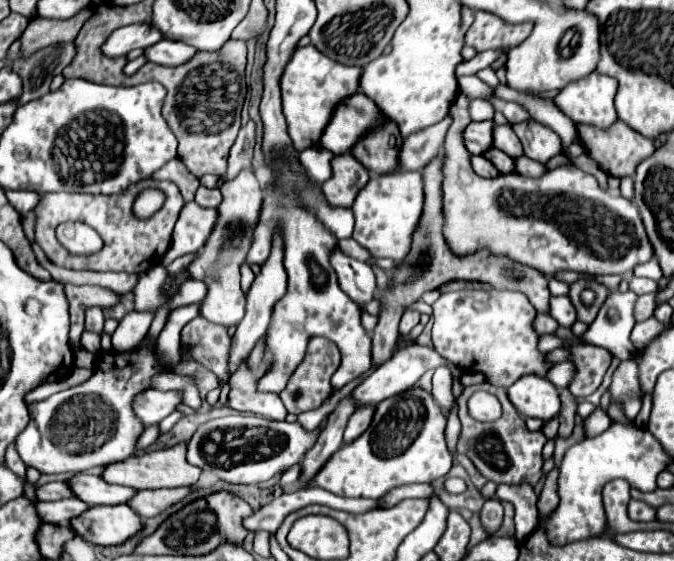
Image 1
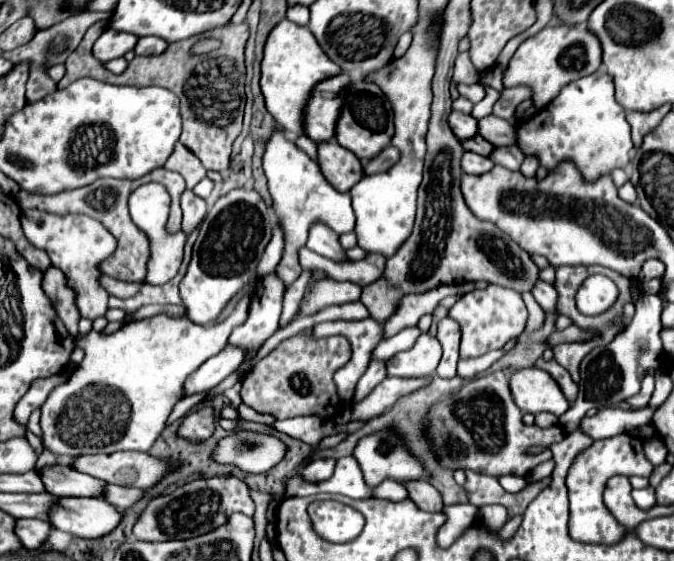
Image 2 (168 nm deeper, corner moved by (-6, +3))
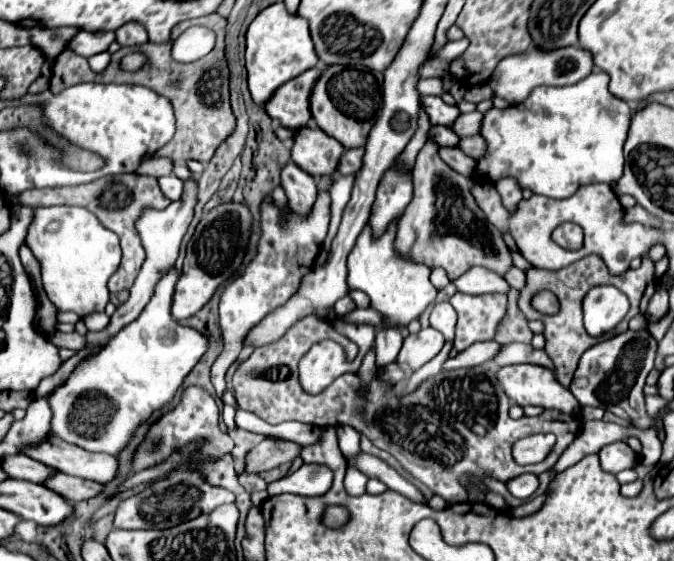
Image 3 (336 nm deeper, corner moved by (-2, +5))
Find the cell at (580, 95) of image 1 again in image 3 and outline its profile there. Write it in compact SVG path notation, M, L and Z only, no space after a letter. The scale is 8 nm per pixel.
M600 69L568 87L538 87L524 103L508 109L490 109L484 115L482 137L488 143L488 155L478 161L478 179L492 179L492 183L496 183L510 175L518 179L522 189L528 187L532 193L554 199L570 197L584 185L618 181L624 169L622 147L628 137L630 119L632 113L628 103L616 99L608 91L608 75Z

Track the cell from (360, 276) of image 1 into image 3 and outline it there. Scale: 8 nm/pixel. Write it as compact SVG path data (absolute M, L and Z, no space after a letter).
M290 161L282 171L282 187L286 191L290 209L300 217L308 217L318 195L316 179L306 171L300 171L300 167Z

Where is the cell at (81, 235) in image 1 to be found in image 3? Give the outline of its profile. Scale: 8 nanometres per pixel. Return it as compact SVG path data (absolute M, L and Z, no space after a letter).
M38 207L28 228L26 245L40 259L44 289L58 311L74 311L80 317L104 311L110 297L106 283L120 263L116 233L108 231L82 207Z

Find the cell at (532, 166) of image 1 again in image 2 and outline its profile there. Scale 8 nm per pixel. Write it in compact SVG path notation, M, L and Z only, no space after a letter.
M510 145L510 147L494 147L492 153L490 153L490 159L496 165L502 165L502 167L512 169L512 171L518 171L520 163L524 161L524 155L522 155L520 149L516 149L516 145Z

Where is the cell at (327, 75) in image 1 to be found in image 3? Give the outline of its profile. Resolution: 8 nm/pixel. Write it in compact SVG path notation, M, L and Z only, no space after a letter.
M274 3L266 7L248 27L246 33L246 69L248 69L248 89L258 105L266 105L270 97L286 81L296 75L316 67L318 55L308 31L308 21L300 15L290 15L284 3Z

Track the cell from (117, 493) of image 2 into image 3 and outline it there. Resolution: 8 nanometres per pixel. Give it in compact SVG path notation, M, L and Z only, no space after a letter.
M60 473L56 479L50 479L48 483L44 483L46 487L52 487L56 493L68 497L68 501L88 501L92 497L96 497L98 493L104 491L104 485L96 483L96 481L86 481L86 479L78 479L78 477L68 477L64 473Z

